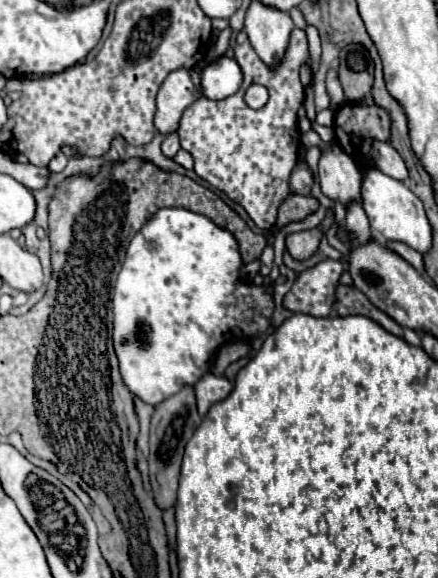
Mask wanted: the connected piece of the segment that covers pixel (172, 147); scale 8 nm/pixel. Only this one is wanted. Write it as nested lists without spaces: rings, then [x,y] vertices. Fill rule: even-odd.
[[[172,131],[172,133],[168,133],[168,135],[164,137],[164,143],[162,143],[162,153],[164,153],[166,157],[174,157],[174,155],[178,153],[178,149],[180,149],[178,133],[176,133],[176,131]]]

